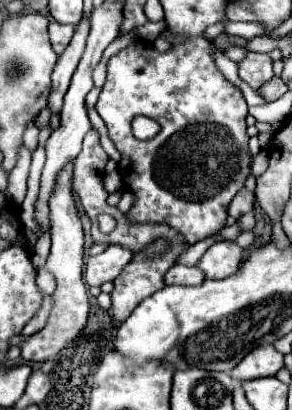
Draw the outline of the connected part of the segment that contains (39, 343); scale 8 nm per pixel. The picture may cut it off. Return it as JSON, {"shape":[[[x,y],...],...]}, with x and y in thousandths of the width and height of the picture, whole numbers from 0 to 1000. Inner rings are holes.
{"shape":[[[247,400],[240,410],[226,410],[226,420],[212,420],[212,429],[199,429],[199,459],[185,463],[185,478],[171,483],[171,527],[185,537],[178,546],[178,605],[171,605],[171,624],[158,634],[158,659],[185,673],[192,683],[192,707],[178,717],[178,756],[171,756],[171,771],[164,771],[164,785],[158,795],[96,820],[75,839],[68,839],[68,868],[82,878],[103,878],[103,883],[151,883],[178,868],[192,868],[240,829],[253,829],[281,800],[295,795],[295,771],[308,766],[308,737],[301,737],[301,707],[295,707],[295,693],[281,688],[281,624],[288,624],[288,566],[281,566],[281,541],[267,532],[267,512],[253,502],[253,483],[247,483],[247,459],[240,459],[240,420],[247,420]]]}

